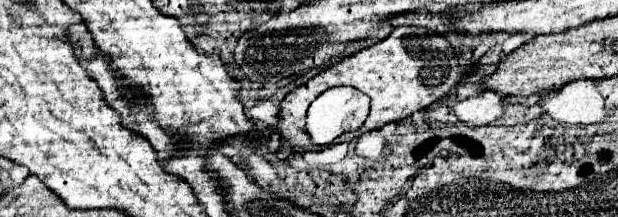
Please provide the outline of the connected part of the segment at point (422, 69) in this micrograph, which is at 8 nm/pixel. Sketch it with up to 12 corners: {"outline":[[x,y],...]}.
{"outline":[[398,26],[282,100],[280,148],[310,150],[328,88],[372,106],[364,132],[406,120],[468,74],[444,34]]}

